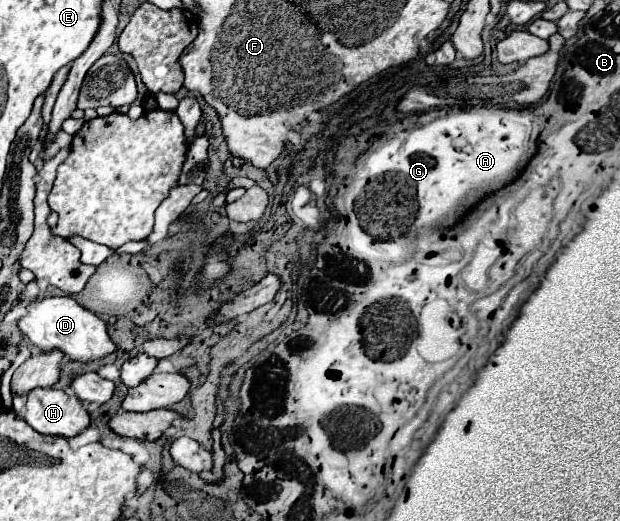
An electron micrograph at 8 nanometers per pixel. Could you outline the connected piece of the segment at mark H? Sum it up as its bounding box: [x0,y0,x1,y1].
[26,388,90,436]

